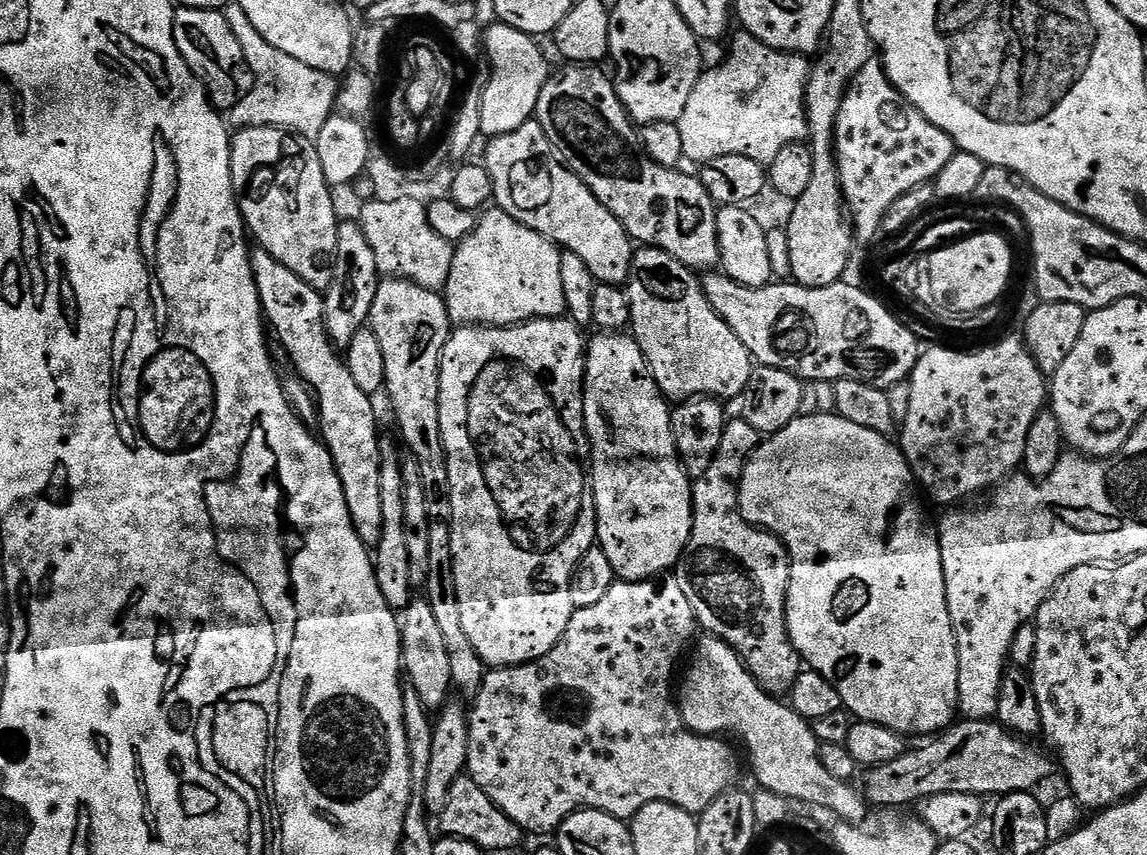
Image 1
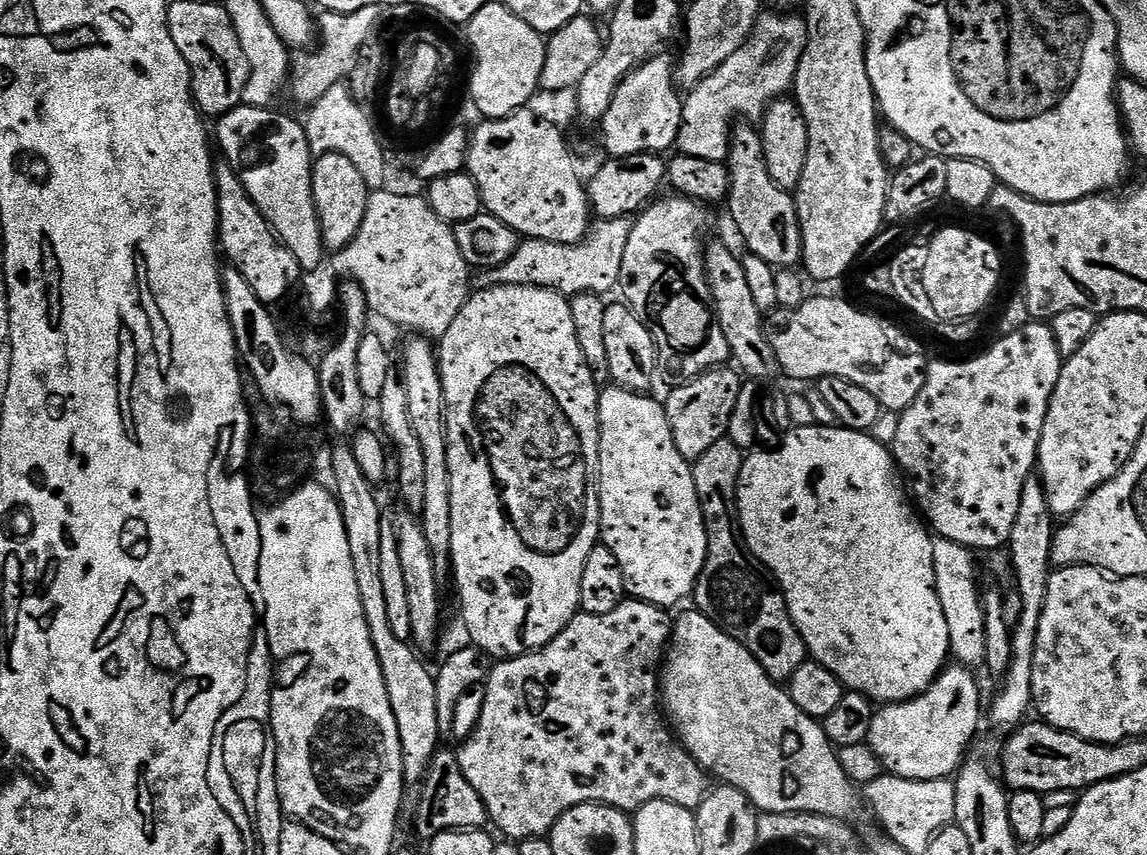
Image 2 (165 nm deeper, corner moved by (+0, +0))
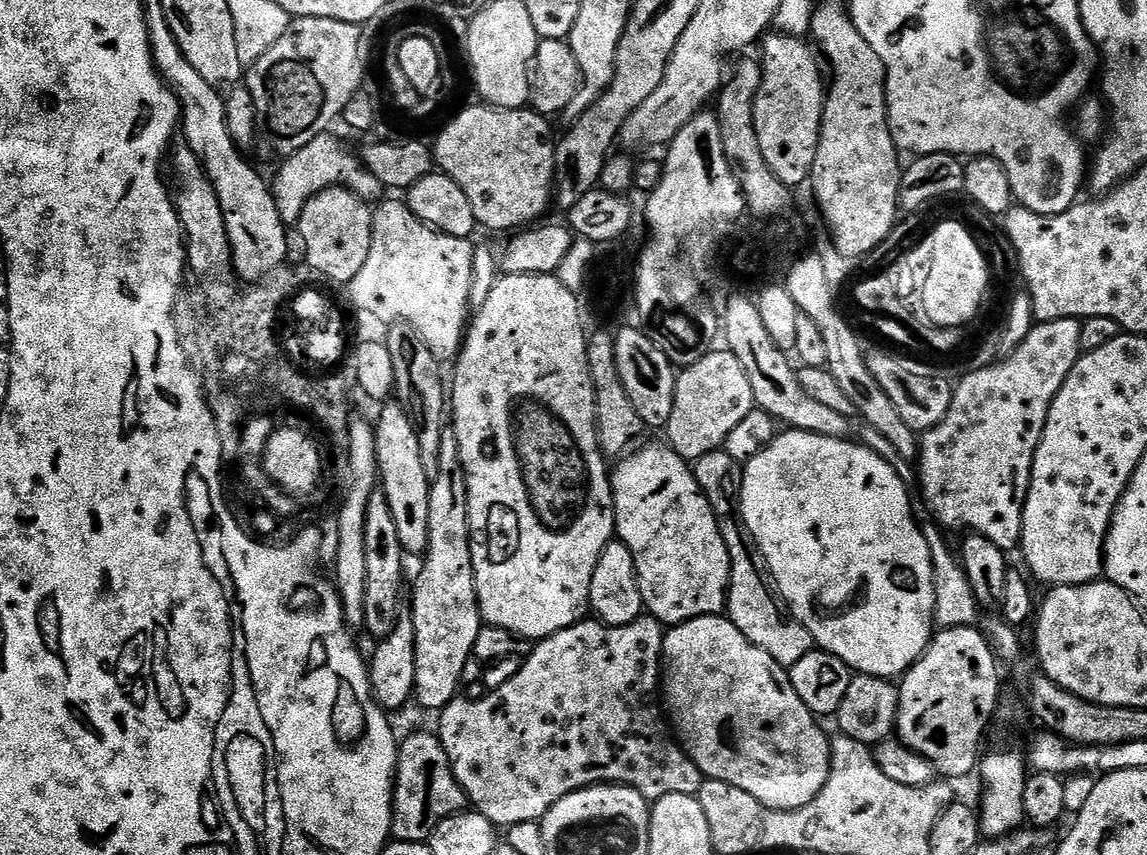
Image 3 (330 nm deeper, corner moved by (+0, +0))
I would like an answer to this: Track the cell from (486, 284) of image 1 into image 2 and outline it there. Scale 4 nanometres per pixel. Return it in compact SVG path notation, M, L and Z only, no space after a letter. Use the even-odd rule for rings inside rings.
M632 216L597 219L591 225L588 235L579 244L525 239L520 249L506 263L491 269L491 283L553 288L569 298L583 292L608 294L612 287L615 289L620 283L622 257L626 254L626 246L630 246L630 230L633 223Z

